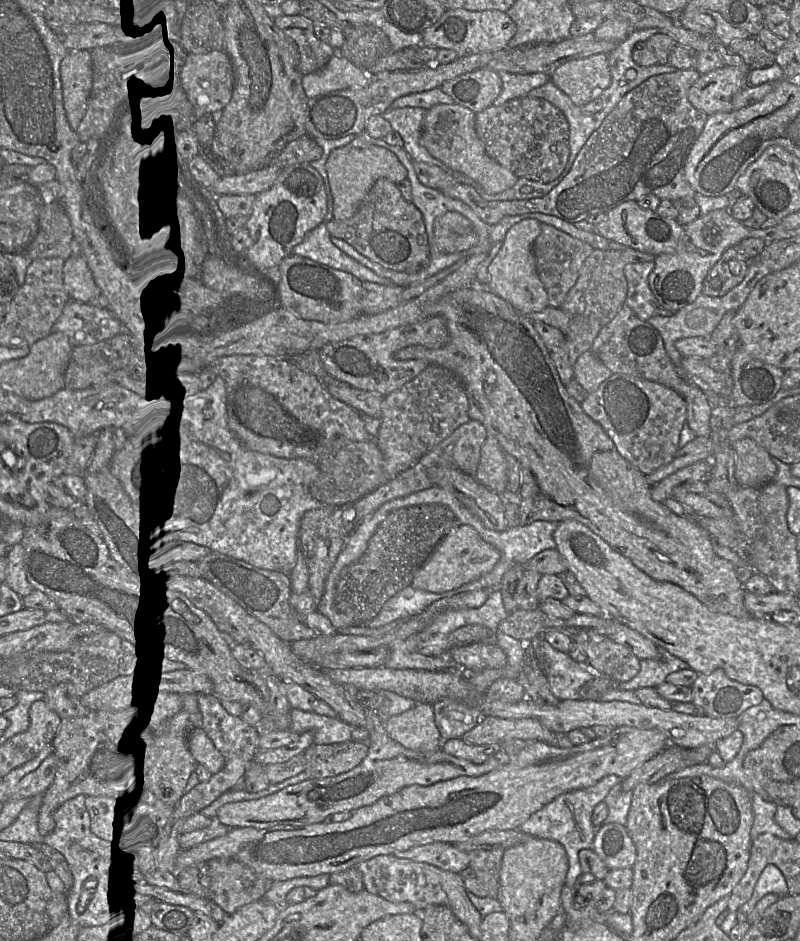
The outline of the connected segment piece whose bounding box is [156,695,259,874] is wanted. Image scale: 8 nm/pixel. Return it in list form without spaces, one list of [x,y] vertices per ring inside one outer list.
[[[214,695],[198,697],[198,708],[202,714],[202,729],[213,742],[216,749],[223,755],[225,765],[222,770],[214,774],[206,785],[199,785],[190,793],[184,793],[177,806],[173,809],[172,818],[166,827],[165,836],[160,850],[156,853],[156,865],[161,874],[172,873],[175,860],[180,852],[180,828],[185,820],[193,815],[202,815],[205,809],[214,802],[219,802],[233,789],[238,787],[253,762],[258,751],[259,730],[240,717],[230,715]]]

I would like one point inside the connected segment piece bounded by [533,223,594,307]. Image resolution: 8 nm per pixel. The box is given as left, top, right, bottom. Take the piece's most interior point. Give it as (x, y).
(559, 257)

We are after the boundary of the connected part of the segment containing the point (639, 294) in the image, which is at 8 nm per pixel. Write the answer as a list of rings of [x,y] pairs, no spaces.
[[[655,262],[630,263],[624,268],[628,284],[625,304],[644,321],[661,315],[661,307],[649,286],[648,277],[655,268]]]

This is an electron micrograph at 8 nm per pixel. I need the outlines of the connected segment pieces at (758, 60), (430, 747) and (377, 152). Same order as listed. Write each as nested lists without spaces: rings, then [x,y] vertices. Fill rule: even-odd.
[[[757,37],[735,40],[726,47],[731,55],[742,60],[748,71],[764,69],[775,63],[775,54],[768,51]]]
[[[415,704],[408,711],[388,718],[385,731],[394,742],[412,751],[434,752],[443,743],[431,704]]]
[[[356,135],[347,146],[333,150],[326,170],[333,195],[333,219],[337,221],[347,220],[355,214],[377,180],[385,178],[398,184],[407,179],[406,168],[393,152],[368,143],[362,135]]]

